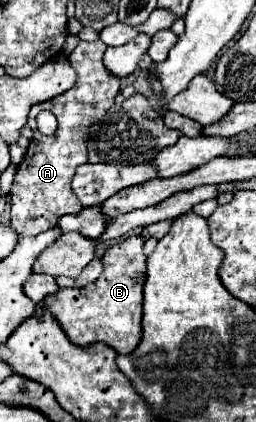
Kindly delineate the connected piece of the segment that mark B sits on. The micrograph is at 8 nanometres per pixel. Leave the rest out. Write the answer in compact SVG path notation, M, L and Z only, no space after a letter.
M130 235L118 241L106 249L104 271L94 283L82 289L58 289L44 299L72 343L92 345L102 341L116 349L116 353L130 353L136 349L142 335L142 287L146 281L146 255L142 247L142 235Z

